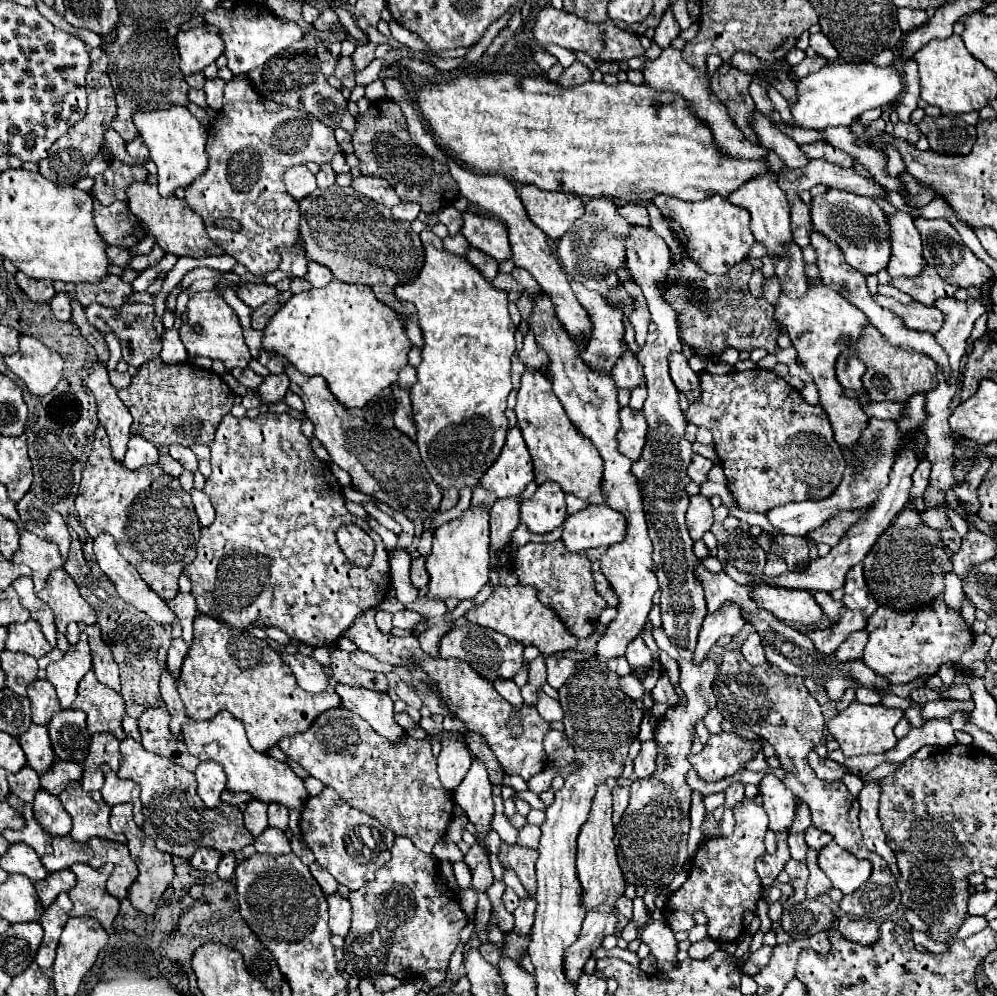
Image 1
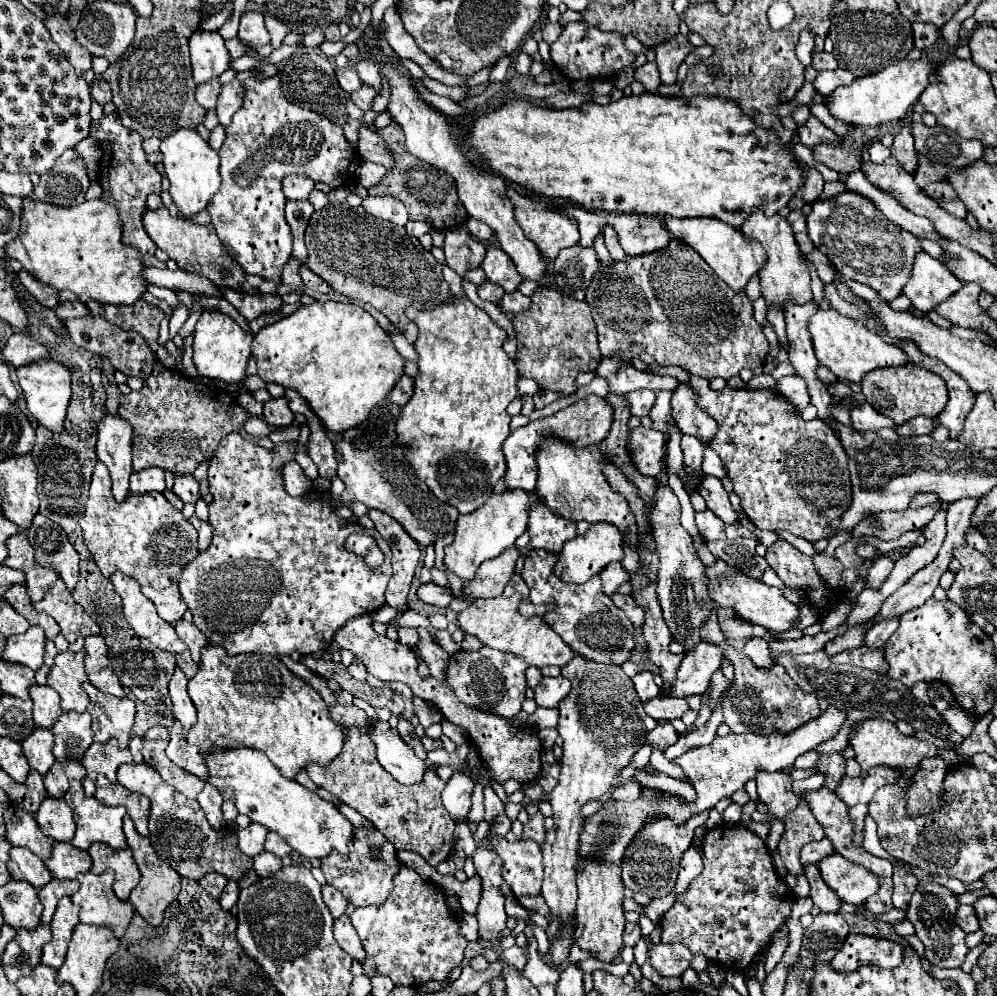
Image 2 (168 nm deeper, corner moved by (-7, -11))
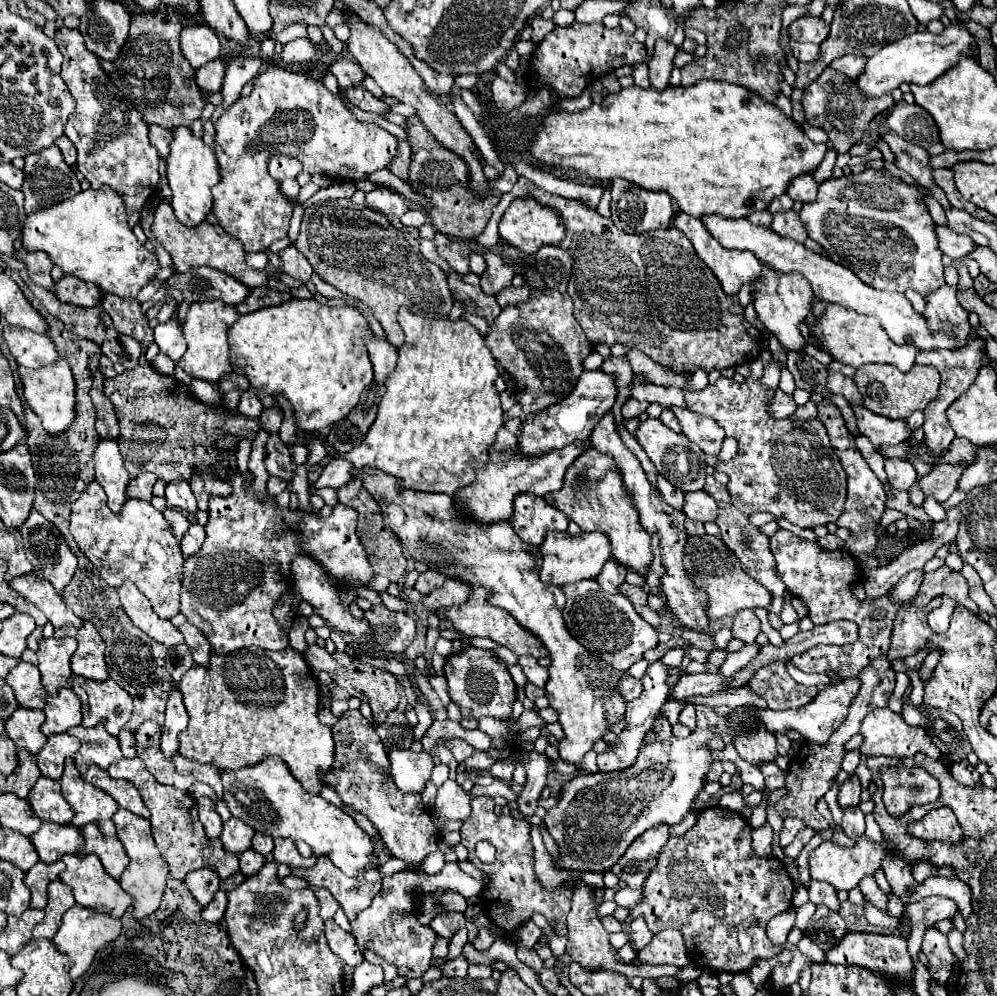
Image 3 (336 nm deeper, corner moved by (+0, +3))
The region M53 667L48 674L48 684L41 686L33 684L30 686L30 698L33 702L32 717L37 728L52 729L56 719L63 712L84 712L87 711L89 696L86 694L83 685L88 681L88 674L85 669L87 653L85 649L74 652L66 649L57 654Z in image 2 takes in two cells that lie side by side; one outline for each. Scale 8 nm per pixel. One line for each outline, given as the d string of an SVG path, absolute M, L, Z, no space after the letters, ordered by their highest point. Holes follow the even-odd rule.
M66 649L57 655L48 674L47 686L60 695L63 712L87 711L89 696L83 688L88 681L85 649L78 652Z
M39 684L30 686L29 694L33 702L32 717L35 727L52 729L56 719L63 714L60 695L50 686Z

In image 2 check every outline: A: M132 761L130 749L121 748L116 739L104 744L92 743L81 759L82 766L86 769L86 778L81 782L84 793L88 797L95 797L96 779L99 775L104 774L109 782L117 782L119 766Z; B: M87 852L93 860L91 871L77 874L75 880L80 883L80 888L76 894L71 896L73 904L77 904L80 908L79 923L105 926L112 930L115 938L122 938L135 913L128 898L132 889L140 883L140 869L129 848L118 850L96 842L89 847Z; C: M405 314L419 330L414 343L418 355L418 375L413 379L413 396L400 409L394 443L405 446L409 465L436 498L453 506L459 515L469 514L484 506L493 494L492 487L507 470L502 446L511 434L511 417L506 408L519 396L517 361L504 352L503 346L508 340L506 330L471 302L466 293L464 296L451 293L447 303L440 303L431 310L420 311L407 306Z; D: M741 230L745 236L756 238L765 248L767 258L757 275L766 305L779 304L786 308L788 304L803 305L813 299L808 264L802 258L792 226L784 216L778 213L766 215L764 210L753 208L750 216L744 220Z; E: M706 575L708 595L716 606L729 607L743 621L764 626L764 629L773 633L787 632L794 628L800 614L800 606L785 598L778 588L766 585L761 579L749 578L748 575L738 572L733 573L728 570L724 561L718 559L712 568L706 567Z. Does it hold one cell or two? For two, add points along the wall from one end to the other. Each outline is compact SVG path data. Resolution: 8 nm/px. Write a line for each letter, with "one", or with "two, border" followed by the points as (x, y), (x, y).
A: one
B: two, border (91, 872), (99, 874), (110, 869), (114, 875), (113, 893), (119, 899), (127, 901)
C: one
D: one
E: one

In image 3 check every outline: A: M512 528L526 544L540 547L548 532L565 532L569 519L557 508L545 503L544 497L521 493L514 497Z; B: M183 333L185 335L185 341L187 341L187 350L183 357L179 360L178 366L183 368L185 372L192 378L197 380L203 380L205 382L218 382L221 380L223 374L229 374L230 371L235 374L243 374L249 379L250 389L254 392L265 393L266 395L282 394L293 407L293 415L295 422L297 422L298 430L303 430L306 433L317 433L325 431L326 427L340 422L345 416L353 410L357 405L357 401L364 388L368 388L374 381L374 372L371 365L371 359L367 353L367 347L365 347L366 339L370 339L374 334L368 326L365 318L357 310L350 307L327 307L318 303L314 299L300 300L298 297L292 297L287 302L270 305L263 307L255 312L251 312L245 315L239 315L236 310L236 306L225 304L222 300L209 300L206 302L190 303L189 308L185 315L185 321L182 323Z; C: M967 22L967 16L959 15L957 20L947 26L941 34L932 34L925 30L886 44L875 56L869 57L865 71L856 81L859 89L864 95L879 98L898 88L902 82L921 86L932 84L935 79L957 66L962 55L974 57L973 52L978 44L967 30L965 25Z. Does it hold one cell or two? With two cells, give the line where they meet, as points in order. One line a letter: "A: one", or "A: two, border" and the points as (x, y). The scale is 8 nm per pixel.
A: one
B: two, border (239, 315), (227, 331), (228, 362), (232, 370)
C: one

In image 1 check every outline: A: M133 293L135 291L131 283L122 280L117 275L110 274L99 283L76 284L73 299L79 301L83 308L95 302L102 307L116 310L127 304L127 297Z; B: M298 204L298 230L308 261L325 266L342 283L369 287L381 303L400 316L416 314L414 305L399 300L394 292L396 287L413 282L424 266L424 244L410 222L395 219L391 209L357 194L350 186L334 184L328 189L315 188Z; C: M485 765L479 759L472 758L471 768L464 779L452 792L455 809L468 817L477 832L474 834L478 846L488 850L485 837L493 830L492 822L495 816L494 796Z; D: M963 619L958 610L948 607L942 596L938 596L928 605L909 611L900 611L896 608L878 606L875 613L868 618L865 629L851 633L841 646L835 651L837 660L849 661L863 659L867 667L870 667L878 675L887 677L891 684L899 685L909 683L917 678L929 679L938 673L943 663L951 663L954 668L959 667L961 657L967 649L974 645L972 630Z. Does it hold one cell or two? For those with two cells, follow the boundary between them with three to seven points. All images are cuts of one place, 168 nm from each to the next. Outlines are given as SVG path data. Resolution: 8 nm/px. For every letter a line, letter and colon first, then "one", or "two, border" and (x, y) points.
A: one
B: one
C: one
D: two, border (866, 627), (868, 639), (863, 647), (862, 658)

